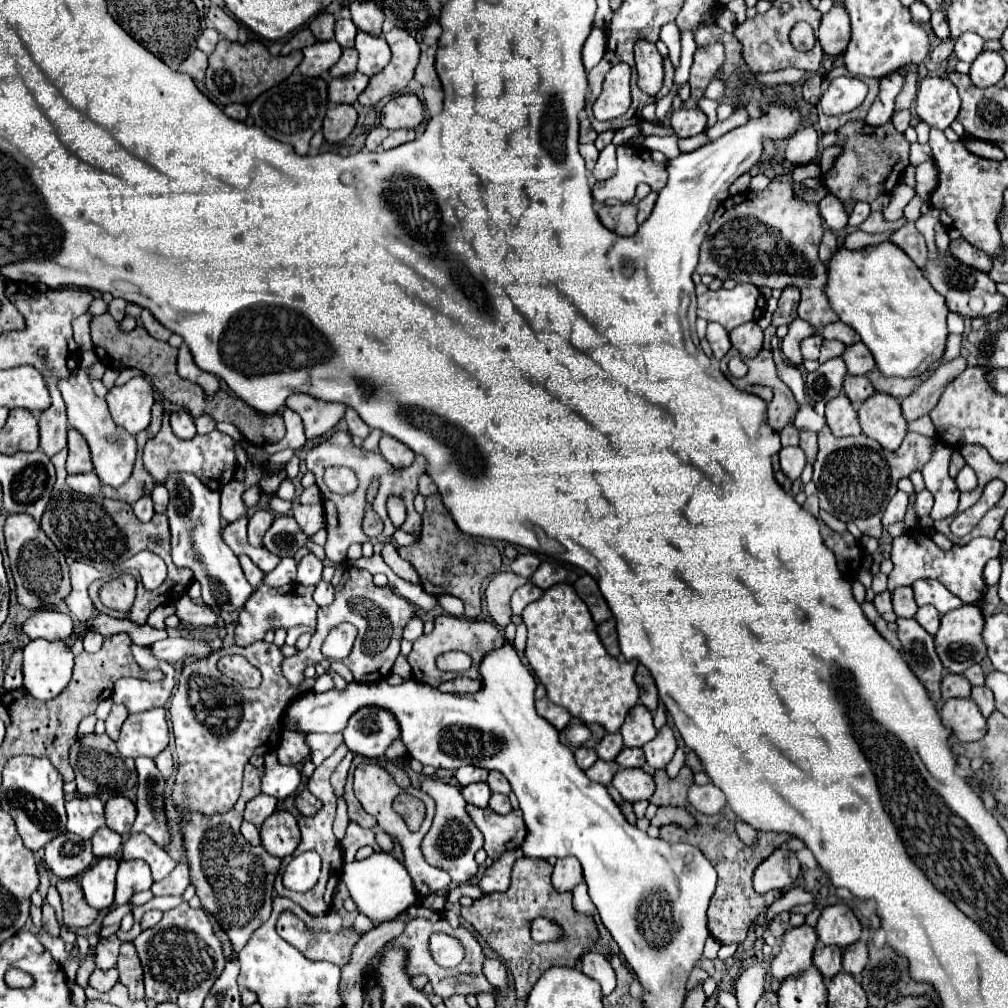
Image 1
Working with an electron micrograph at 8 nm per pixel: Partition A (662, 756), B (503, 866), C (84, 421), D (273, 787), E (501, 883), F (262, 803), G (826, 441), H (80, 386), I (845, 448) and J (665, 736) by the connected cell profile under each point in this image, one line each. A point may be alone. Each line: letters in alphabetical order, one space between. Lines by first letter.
A J
B E
C H
D
F
G I

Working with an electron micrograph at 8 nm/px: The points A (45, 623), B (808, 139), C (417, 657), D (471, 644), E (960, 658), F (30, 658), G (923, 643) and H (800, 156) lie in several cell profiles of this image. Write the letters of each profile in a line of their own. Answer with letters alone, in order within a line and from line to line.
A
B H
C D
E
F
G

